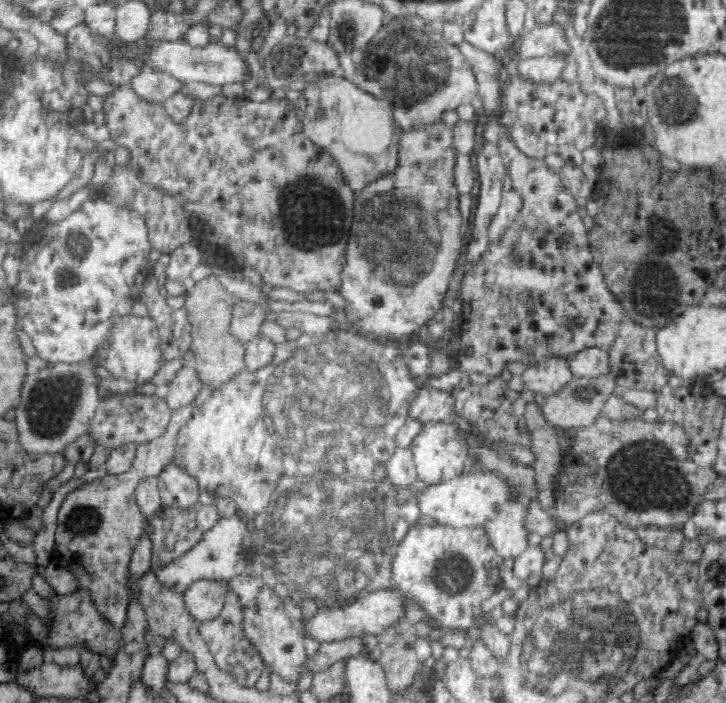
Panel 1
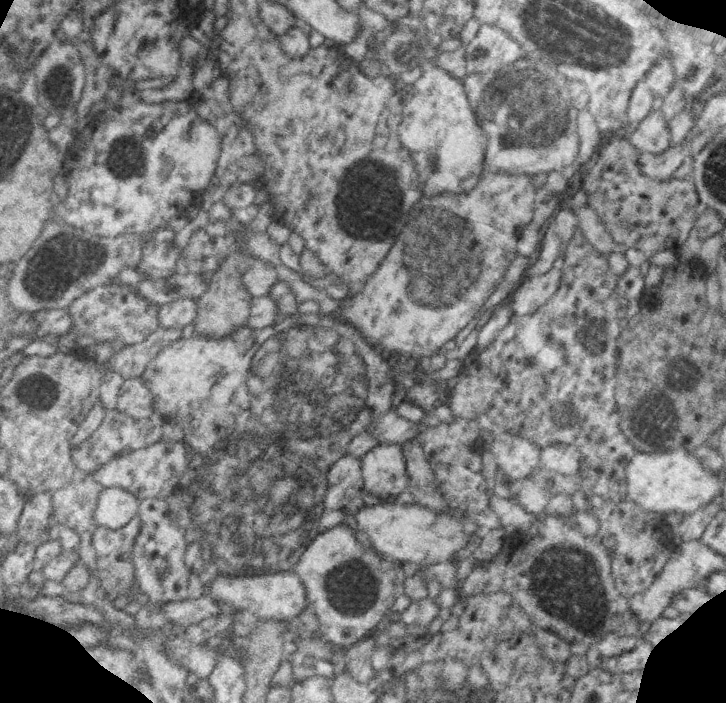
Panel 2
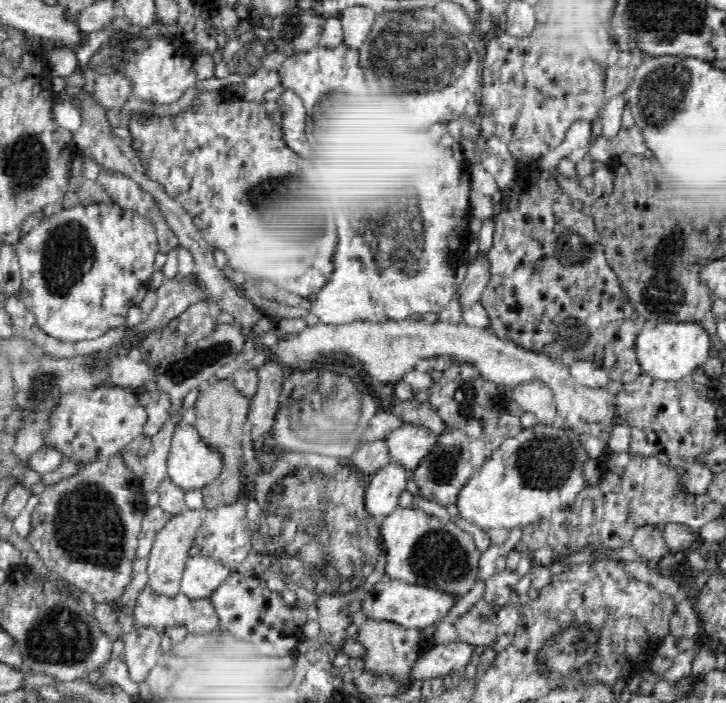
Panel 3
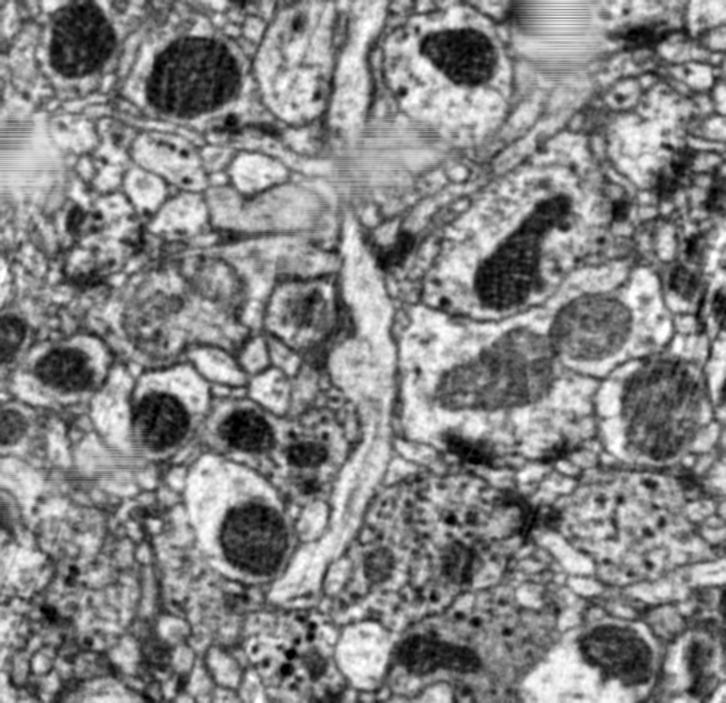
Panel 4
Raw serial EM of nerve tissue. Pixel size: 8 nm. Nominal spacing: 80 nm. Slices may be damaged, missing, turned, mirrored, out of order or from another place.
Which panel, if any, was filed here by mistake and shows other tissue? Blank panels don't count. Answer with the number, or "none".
none

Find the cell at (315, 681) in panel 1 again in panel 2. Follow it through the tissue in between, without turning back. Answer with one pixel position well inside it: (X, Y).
(223, 621)

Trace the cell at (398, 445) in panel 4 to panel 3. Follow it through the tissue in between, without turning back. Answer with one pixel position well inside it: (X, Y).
(478, 276)

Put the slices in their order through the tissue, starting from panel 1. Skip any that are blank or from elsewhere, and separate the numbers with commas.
1, 2, 3, 4

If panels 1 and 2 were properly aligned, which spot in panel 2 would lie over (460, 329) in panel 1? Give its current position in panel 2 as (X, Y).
(460, 371)

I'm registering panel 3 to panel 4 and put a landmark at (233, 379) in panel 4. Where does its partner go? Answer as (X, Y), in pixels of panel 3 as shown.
(391, 481)

